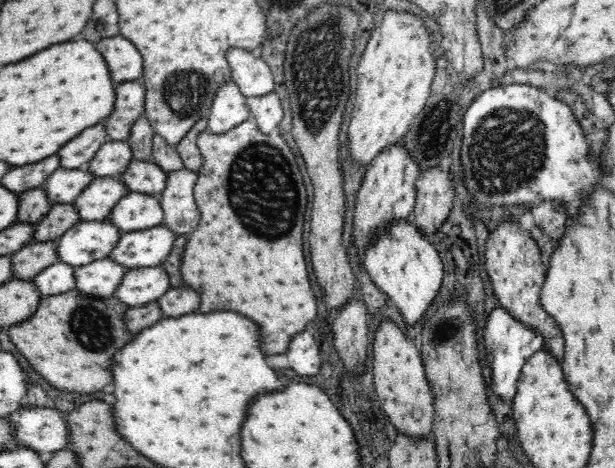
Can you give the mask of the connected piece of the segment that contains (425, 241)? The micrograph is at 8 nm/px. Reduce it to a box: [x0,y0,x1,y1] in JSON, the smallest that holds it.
[361,220,443,325]

